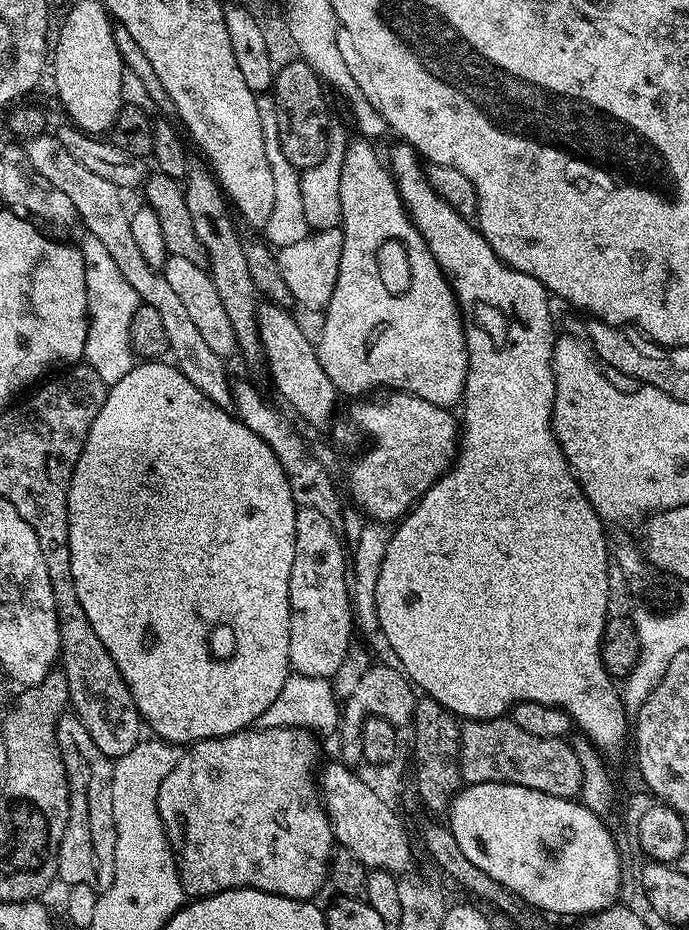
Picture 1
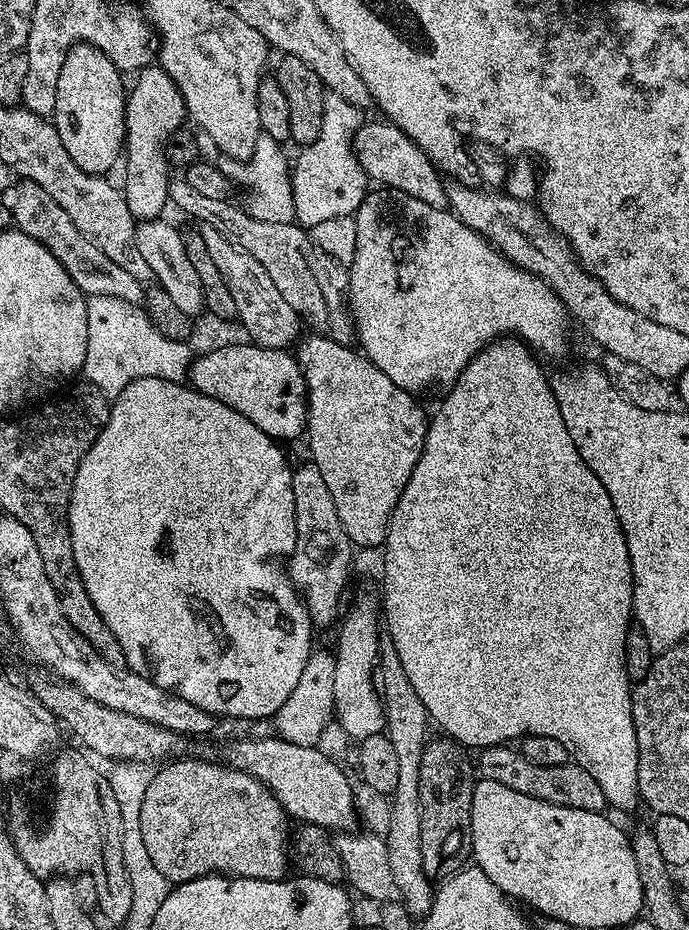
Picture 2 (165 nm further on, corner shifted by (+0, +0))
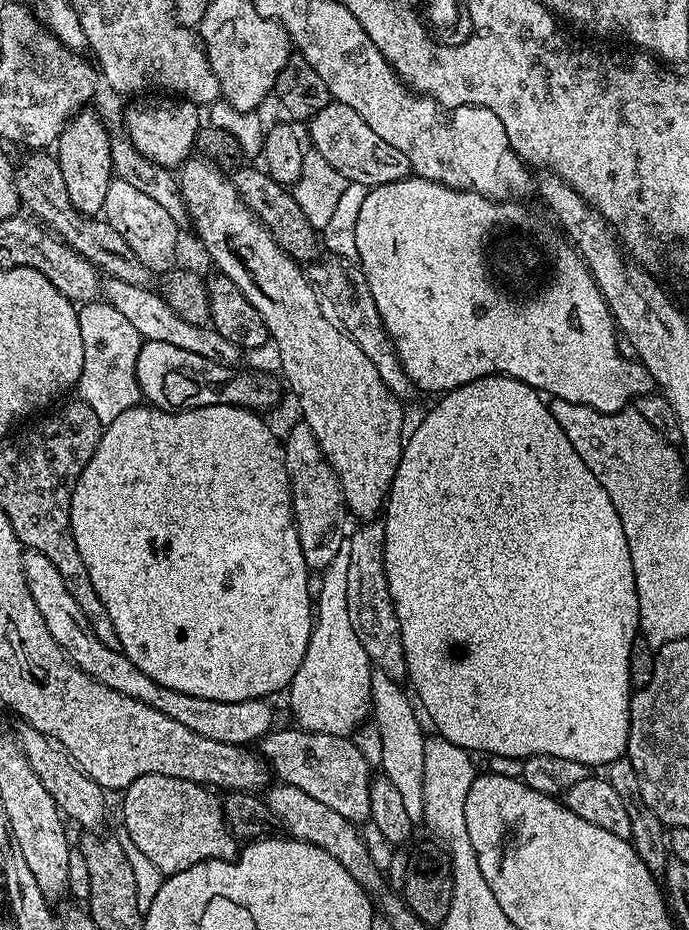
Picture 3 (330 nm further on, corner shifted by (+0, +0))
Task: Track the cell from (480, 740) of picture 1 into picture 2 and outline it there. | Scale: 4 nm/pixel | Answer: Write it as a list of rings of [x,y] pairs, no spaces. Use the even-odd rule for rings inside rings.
[[[499,744],[493,748],[479,749],[480,773],[486,780],[502,782],[502,786],[510,786],[510,790],[518,790],[518,794],[530,794],[530,798],[538,798],[542,802],[550,802],[554,806],[570,806],[578,810],[604,812],[609,807],[606,794],[602,794],[602,786],[582,770],[575,762],[562,766],[534,766],[515,747]]]

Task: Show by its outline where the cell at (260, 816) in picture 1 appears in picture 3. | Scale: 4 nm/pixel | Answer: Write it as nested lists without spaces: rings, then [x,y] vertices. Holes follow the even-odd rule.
[[[146,774],[123,789],[124,820],[122,827],[134,838],[134,846],[158,866],[164,877],[173,876],[203,860],[235,860],[238,841],[224,819],[221,797],[211,787]]]

